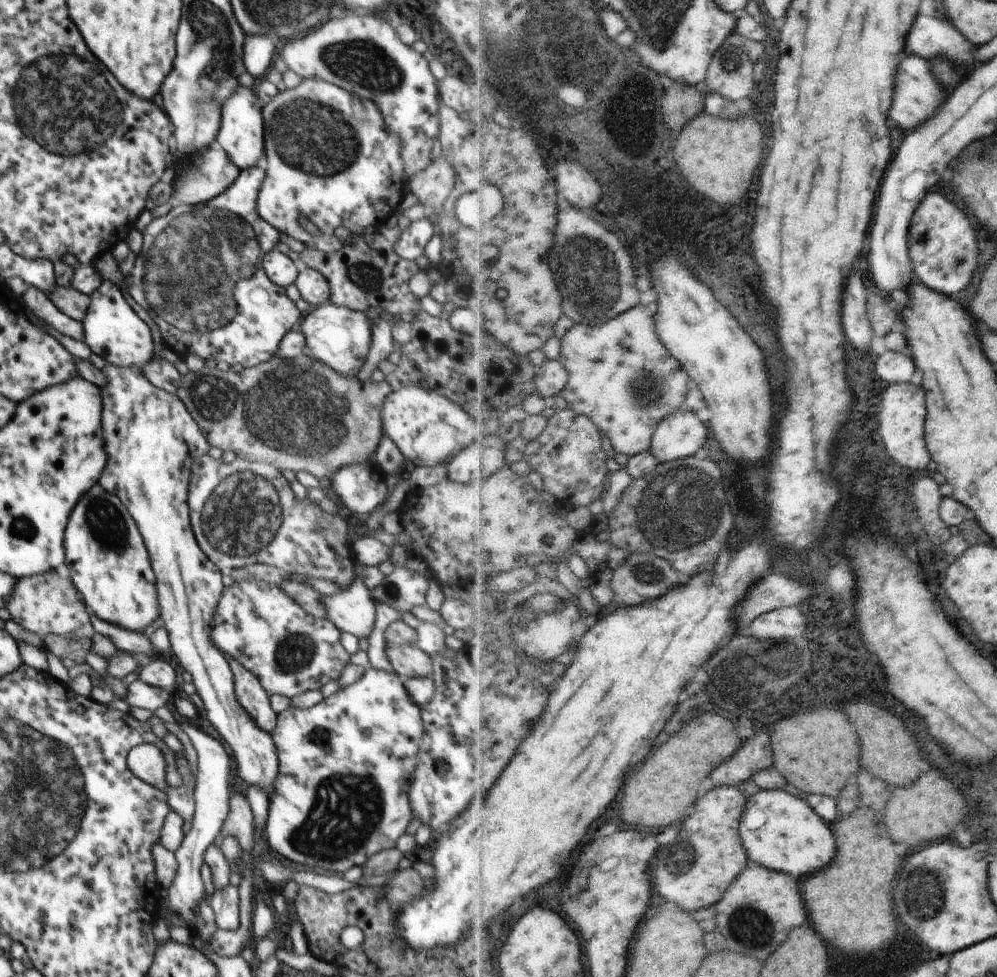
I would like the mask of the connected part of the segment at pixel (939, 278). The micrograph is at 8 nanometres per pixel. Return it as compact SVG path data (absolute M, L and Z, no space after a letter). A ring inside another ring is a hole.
M930 194L930 198L922 202L922 208L914 216L910 246L913 265L916 267L916 279L932 290L950 296L970 284L980 254L976 230L970 228L970 220L964 216L964 212L960 212L944 196Z

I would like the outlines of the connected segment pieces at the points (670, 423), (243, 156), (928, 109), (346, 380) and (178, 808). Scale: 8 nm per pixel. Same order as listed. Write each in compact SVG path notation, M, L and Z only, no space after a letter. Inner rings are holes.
M683 407L662 422L654 436L652 452L660 460L660 465L696 457L696 452L706 446L708 434L710 430L698 414Z
M238 86L226 102L222 102L222 122L216 136L216 144L226 151L230 162L239 170L246 170L258 164L263 164L265 158L265 126L262 116L263 105L250 88Z
M908 56L902 62L900 74L898 74L898 98L894 100L894 106L892 106L890 114L906 130L912 130L912 128L918 128L922 122L926 122L942 106L946 96L948 94L944 92L944 88L936 82L934 74L930 72L930 62L924 60L924 58L918 58L918 56Z
M300 354L291 360L274 356L268 362L244 369L238 374L230 369L222 371L205 365L201 370L181 375L181 385L175 394L206 434L210 446L223 451L232 450L237 456L252 456L252 450L258 454L252 435L258 436L268 444L268 452L264 452L262 456L272 458L280 471L288 469L296 473L298 470L306 470L322 481L330 479L338 468L346 464L364 464L366 460L373 459L383 434L382 406L386 396L392 391L392 384L386 380L362 384L358 377L342 376L326 364Z
M182 752L177 753L176 764L178 764L178 772L182 776L182 782L180 782L180 786L169 786L165 790L166 796L168 796L168 806L170 806L171 811L178 812L184 821L190 821L194 809L192 801L193 776L186 755L184 756Z

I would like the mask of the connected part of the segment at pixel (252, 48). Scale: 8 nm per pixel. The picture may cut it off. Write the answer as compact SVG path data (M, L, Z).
M246 36L243 50L244 66L254 78L266 75L272 68L276 47L268 36Z

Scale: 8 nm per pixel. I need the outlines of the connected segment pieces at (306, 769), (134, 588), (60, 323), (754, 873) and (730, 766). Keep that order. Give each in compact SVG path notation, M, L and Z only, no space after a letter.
M368 668L364 674L352 684L340 687L335 694L329 698L323 698L316 706L308 710L300 710L290 705L284 712L277 714L276 728L271 732L277 748L278 756L278 778L274 782L274 792L267 796L269 798L269 817L266 825L266 838L272 851L290 862L304 864L309 870L327 872L346 872L352 866L362 866L368 857L382 852L382 850L396 847L396 840L406 832L408 824L413 819L412 809L408 804L408 788L410 778L418 762L418 750L422 740L423 720L421 719L421 706L416 706L410 698L410 694L403 685L403 679L398 674L384 672Z
M99 484L92 486L86 494L82 494L82 498L78 500L70 514L64 532L64 550L66 550L65 564L70 570L72 583L90 612L108 624L129 631L150 632L151 623L160 618L156 576L136 521L117 496L106 492Z
M28 285L22 298L22 303L26 309L31 311L38 319L46 322L48 326L52 326L54 330L58 330L64 336L70 336L70 338L82 342L82 338L84 338L82 322L78 322L58 310L56 304L48 298L43 290Z
M755 863L748 865L742 878L730 886L730 894L726 894L716 908L718 929L726 934L728 946L744 954L754 954L763 961L785 945L794 926L802 926L808 920L807 906L796 878Z
M760 731L754 738L746 739L746 746L734 754L722 768L718 768L702 786L702 796L710 794L717 788L739 788L742 782L755 780L762 770L776 768L775 752L770 733Z

